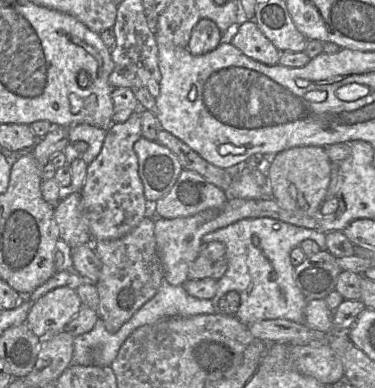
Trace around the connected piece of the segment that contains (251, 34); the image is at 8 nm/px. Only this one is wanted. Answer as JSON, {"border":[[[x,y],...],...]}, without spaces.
{"border":[[[245,20],[238,25],[237,32],[231,39],[231,44],[246,56],[265,65],[279,63],[281,52],[262,33],[254,20]]]}

